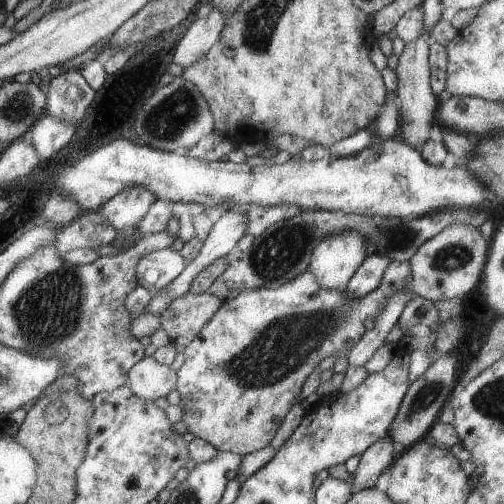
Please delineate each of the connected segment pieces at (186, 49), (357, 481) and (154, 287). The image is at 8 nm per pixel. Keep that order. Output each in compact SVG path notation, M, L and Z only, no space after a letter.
M214 6L207 18L197 18L178 42L174 62L185 69L202 59L216 44L226 20L228 19Z
M389 432L386 437L383 437L378 442L375 442L367 448L360 457L360 462L356 472L351 476L350 482L355 488L362 489L371 489L375 486L376 481L378 480L378 476L382 474L382 470L386 468L386 466L391 466L393 464L393 460L395 458L392 457L392 450L394 448L393 440L389 437Z
M170 247L152 251L137 262L135 273L138 284L149 291L161 291L184 270L185 265L182 255Z

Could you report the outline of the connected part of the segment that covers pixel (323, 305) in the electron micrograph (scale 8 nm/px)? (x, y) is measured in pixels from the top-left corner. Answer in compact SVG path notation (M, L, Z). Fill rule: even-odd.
M392 262L391 266L386 269L385 275L382 277L378 288L366 293L364 296L355 297L349 295L342 289L327 289L321 287L318 279L312 271L304 271L298 274L289 281L278 285L276 288L270 287L253 288L238 293L233 299L228 299L220 307L220 310L212 316L212 318L202 327L198 336L184 349L183 355L185 361L182 367L177 370L177 390L181 394L181 404L183 408L183 420L188 426L189 432L194 436L207 440L208 443L213 444L219 451L232 451L233 453L240 453L245 455L253 453L254 451L264 448L275 436L279 435L281 424L284 422L286 415L294 404L299 402L302 385L310 373L326 356L337 356L344 358L347 352L364 336L368 330L365 322L379 315L382 309L387 305L388 299L391 295L396 295L402 289L408 287L412 282L411 266L409 262Z

